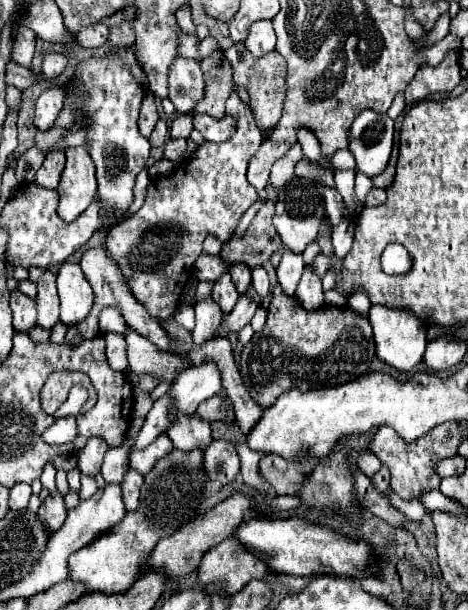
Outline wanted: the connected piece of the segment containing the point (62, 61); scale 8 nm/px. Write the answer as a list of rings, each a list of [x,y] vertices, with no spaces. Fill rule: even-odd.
[[[50,52],[45,55],[41,71],[47,79],[51,79],[60,75],[68,62],[68,53]]]

